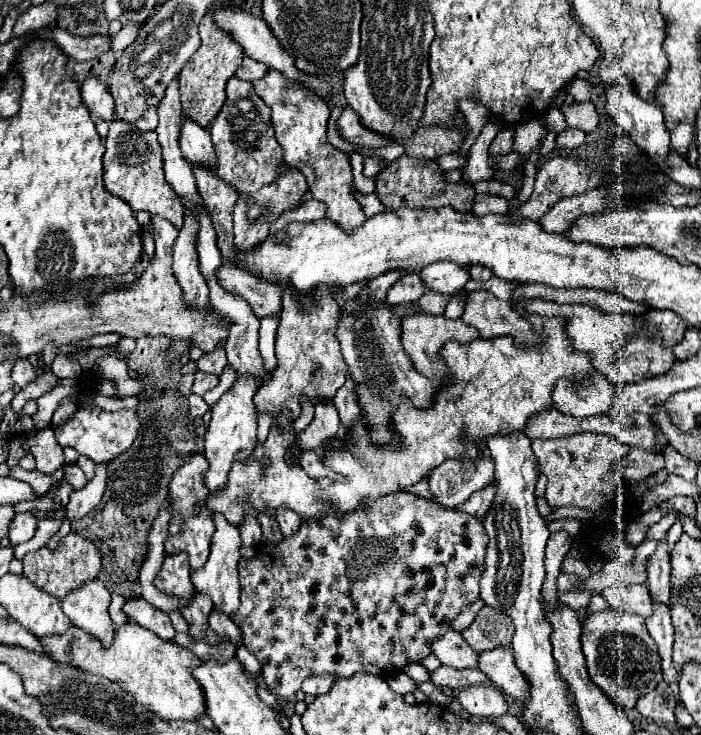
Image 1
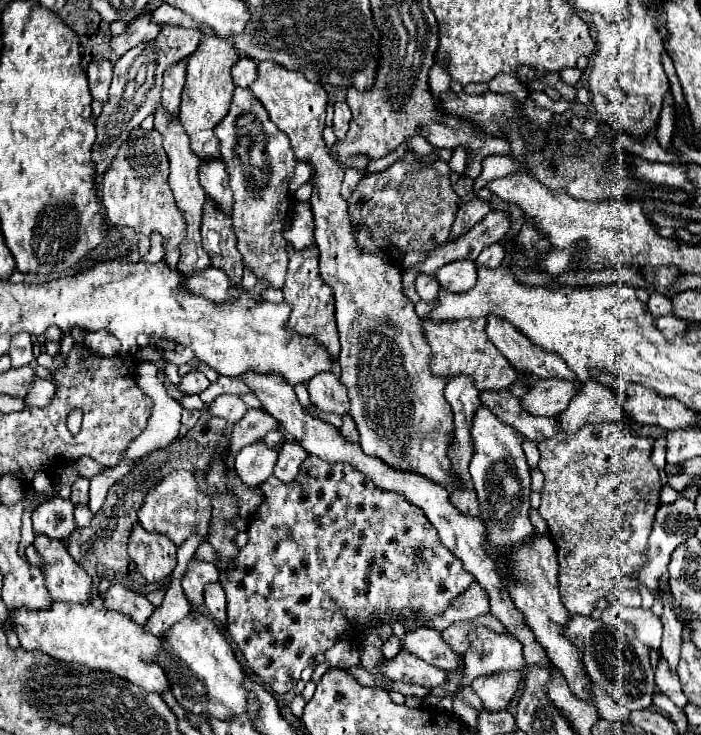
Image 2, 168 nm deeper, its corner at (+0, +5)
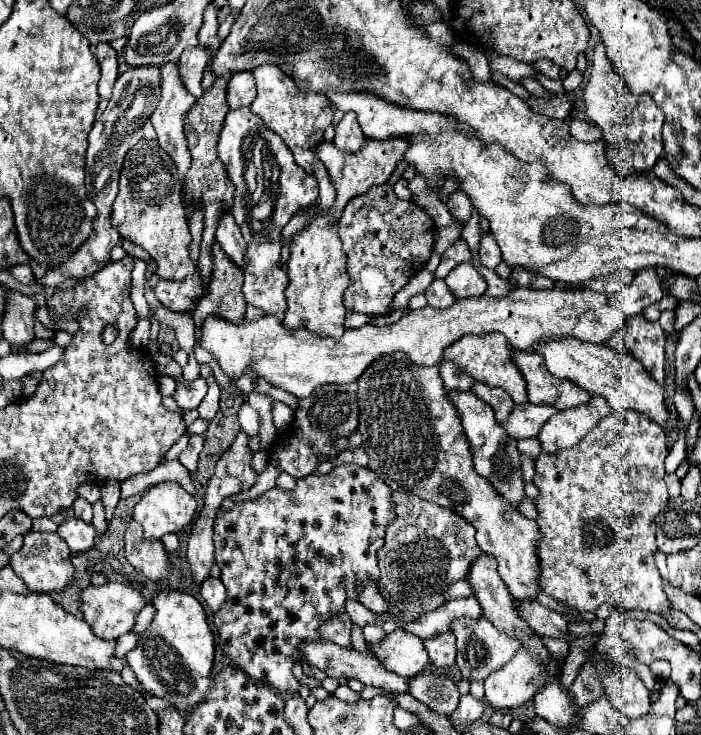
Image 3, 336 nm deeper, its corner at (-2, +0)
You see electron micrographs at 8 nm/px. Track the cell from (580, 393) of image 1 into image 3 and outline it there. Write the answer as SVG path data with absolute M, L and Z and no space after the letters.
M530 401L516 405L510 419L506 421L504 429L508 431L510 437L514 439L528 439L528 437L536 437L542 429L542 425L556 413L556 407L550 405L534 405Z

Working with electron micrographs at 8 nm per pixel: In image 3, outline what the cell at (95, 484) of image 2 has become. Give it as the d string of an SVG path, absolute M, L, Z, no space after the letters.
M84 483L82 487L78 487L78 495L90 503L96 503L96 501L100 501L100 487L94 483Z

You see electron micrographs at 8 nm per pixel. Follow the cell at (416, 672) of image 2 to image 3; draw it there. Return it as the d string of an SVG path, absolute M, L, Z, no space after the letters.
M324 641L324 643L306 643L302 645L302 655L304 659L308 659L314 667L326 671L328 677L336 677L336 679L358 679L360 683L364 685L372 685L372 687L382 687L386 691L392 691L392 693L408 693L408 683L410 683L410 677L402 677L394 671L388 671L386 667L382 667L384 663L366 655L366 653L358 653L354 649L344 649L344 647L338 647L336 643L330 643L330 641Z

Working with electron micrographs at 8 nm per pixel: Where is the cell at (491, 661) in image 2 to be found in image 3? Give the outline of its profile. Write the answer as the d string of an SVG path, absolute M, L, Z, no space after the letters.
M486 617L480 619L460 619L458 623L454 623L452 633L456 635L456 665L462 673L462 679L466 679L468 683L472 681L484 681L490 673L502 669L522 647L516 639L504 635L502 631L498 631Z

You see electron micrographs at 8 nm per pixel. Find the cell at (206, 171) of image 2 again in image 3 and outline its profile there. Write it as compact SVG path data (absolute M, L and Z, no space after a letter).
M222 211L220 219L218 219L218 229L216 229L216 239L222 245L222 249L226 251L228 257L232 257L232 261L242 267L242 259L244 259L244 239L240 235L240 225L234 221L232 211Z

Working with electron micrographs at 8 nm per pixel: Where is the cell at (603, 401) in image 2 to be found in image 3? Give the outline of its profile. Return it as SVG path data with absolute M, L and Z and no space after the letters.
M590 395L588 403L552 415L552 419L542 427L538 439L546 453L574 447L610 411L612 407L606 403L606 399Z

